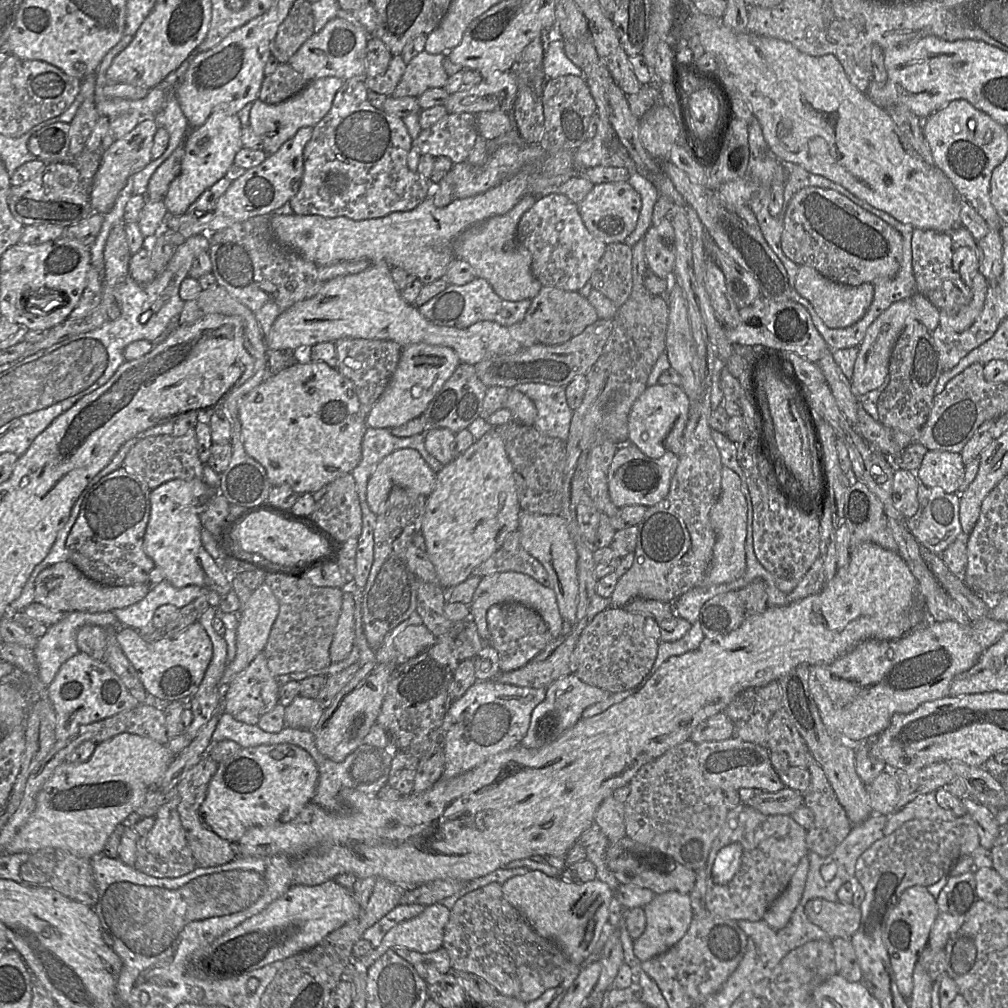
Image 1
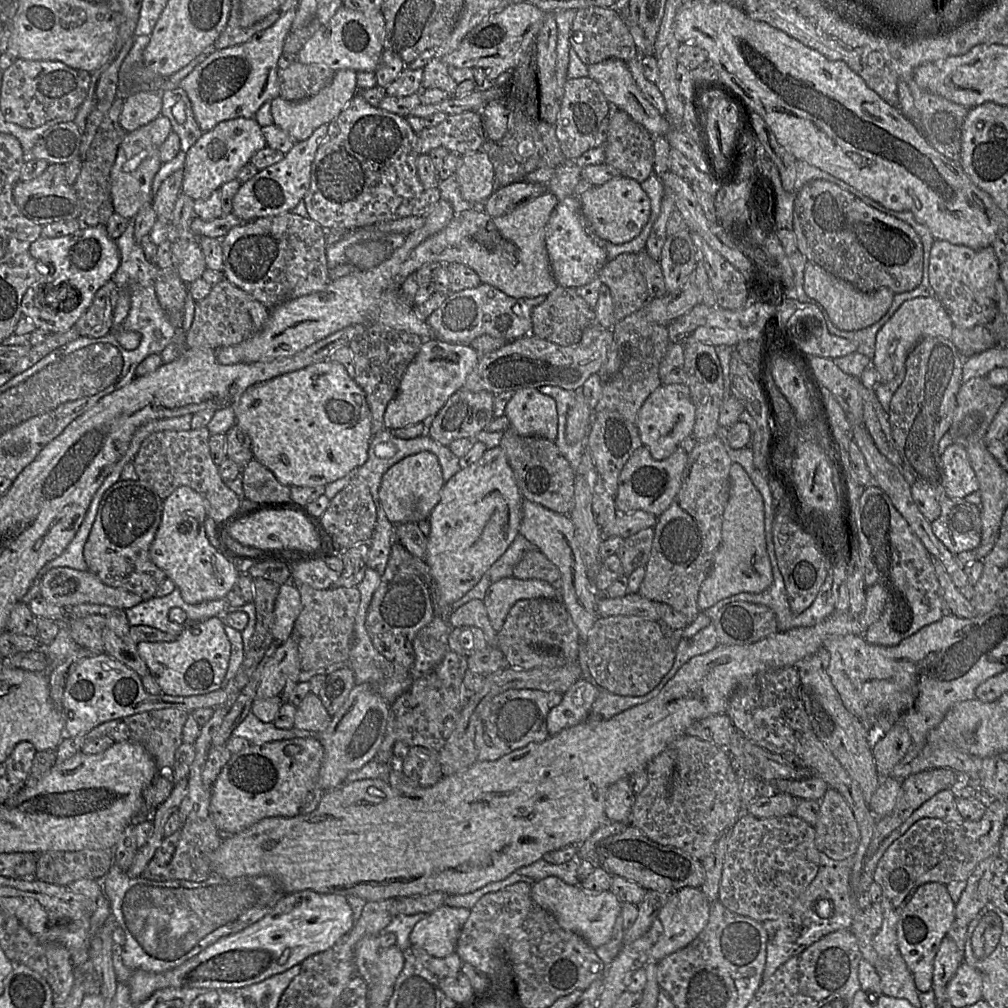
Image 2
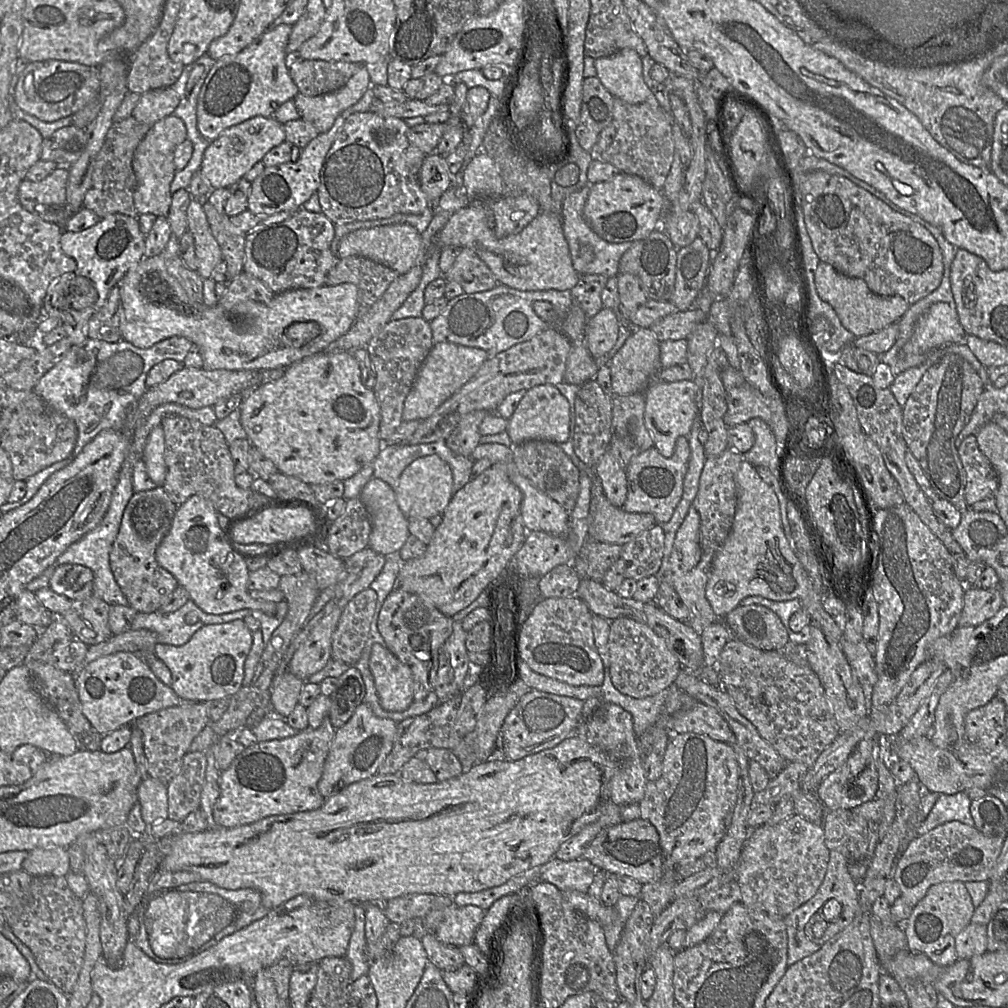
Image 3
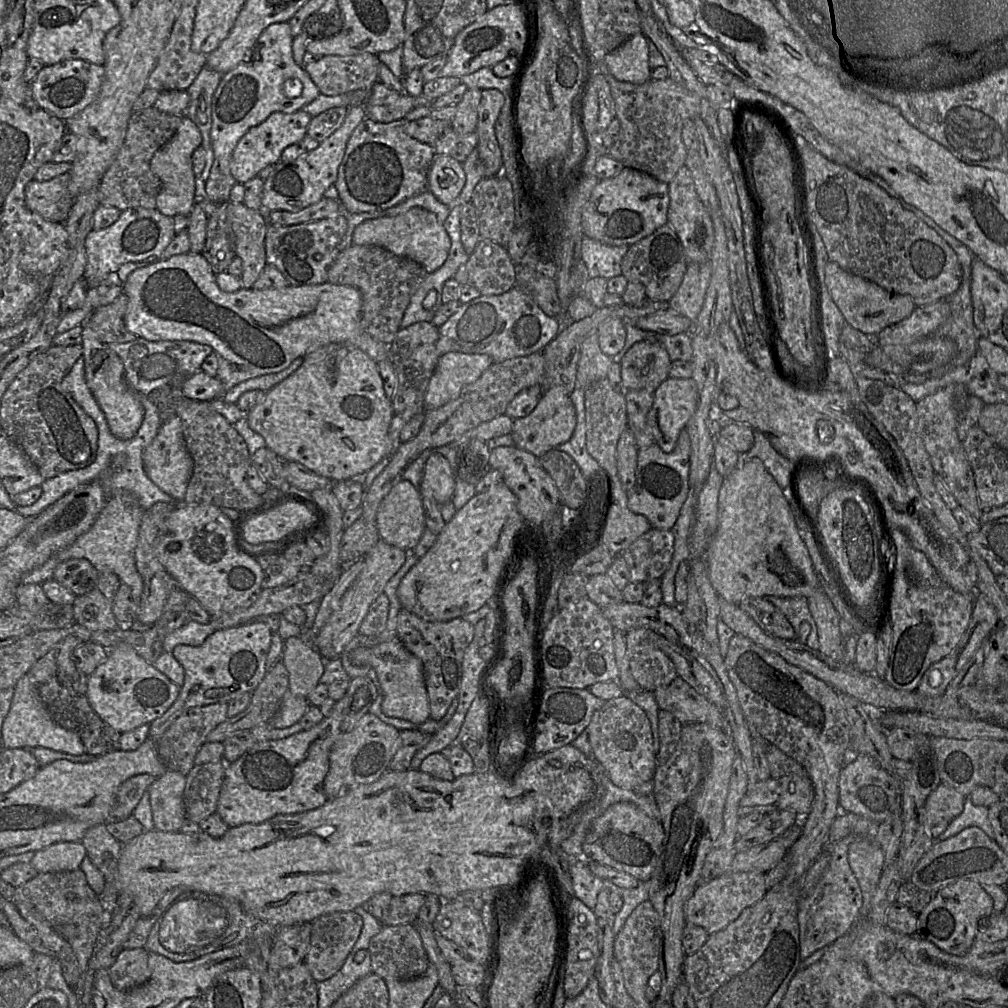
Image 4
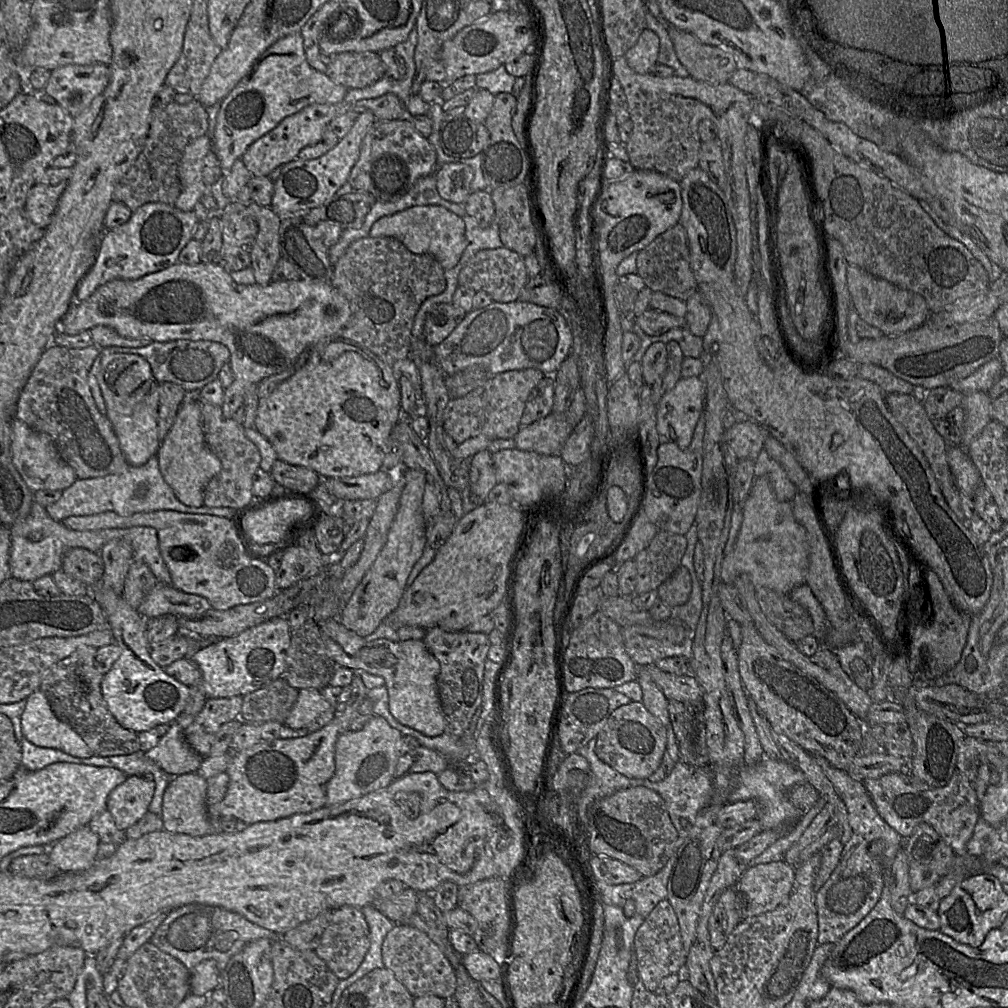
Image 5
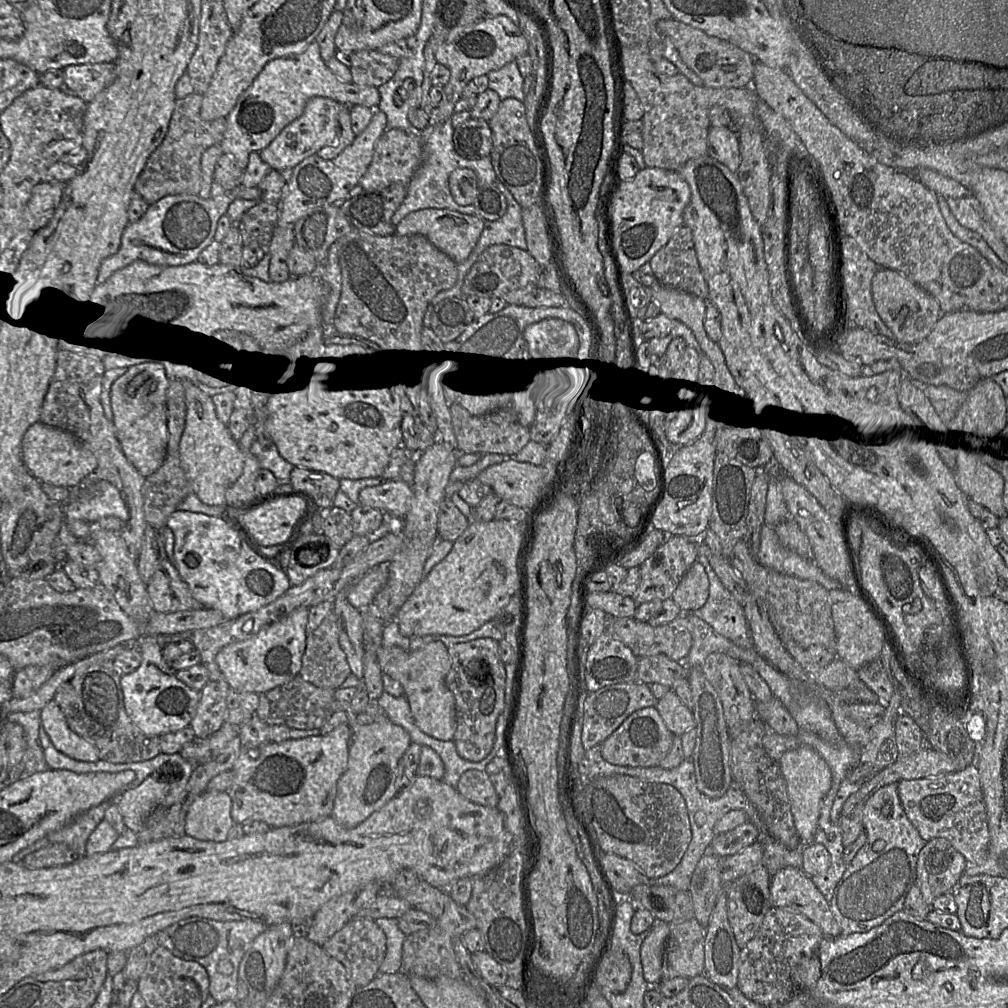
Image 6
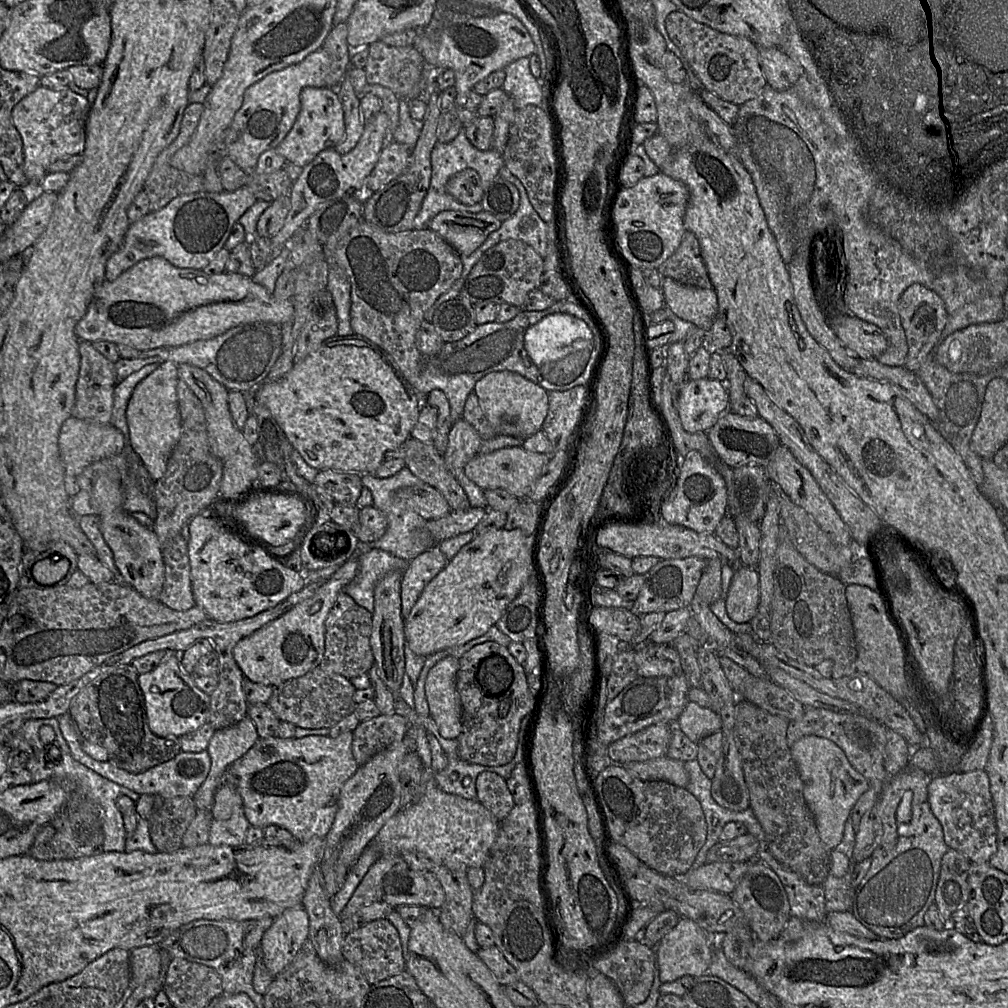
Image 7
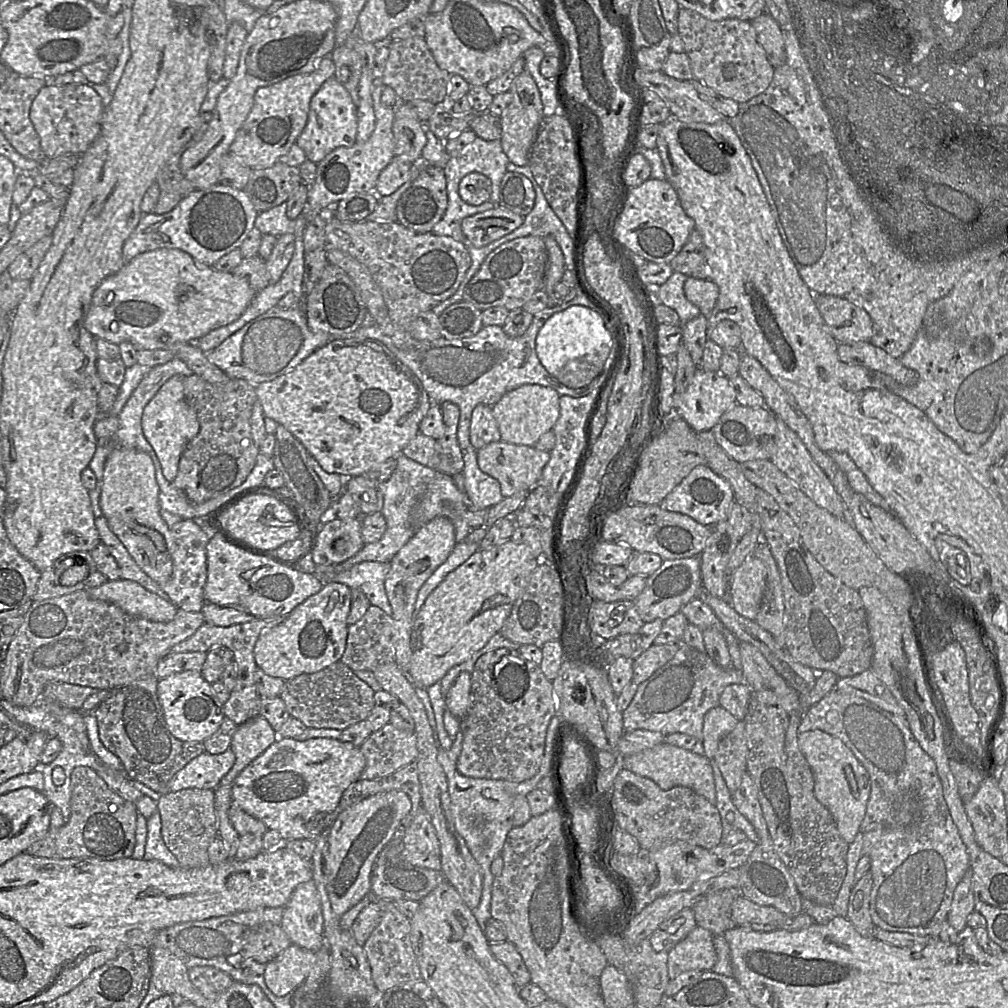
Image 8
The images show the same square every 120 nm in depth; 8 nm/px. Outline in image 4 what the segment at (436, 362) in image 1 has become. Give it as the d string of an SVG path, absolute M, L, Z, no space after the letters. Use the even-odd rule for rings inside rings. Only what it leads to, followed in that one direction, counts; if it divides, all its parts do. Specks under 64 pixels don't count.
M449 352L441 355L425 392L424 411L434 410L457 398L464 388L479 379L493 363L486 354Z

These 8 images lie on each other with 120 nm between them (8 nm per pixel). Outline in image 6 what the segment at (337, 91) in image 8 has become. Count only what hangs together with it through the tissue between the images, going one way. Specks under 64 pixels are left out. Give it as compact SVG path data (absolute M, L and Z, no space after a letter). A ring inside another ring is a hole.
M312 97L302 114L285 126L266 148L258 152L261 159L270 165L272 170L281 171L294 168L305 158L316 154L324 147L333 146L336 142L336 121L343 106L348 105L326 97Z

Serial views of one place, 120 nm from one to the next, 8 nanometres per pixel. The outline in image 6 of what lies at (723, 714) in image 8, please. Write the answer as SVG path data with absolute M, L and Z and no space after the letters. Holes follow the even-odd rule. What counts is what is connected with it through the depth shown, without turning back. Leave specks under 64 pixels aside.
M671 690L658 699L655 708L668 730L674 735L681 736L693 726L694 720L691 709L684 705Z

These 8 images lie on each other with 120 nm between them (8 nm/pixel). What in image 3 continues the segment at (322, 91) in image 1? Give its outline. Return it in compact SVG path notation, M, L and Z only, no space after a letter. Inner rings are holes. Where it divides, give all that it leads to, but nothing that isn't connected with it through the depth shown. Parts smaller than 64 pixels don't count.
M361 65L342 88L318 96L299 93L293 101L300 113L300 119L312 123L320 133L324 133L345 110L364 95L371 85L367 69Z

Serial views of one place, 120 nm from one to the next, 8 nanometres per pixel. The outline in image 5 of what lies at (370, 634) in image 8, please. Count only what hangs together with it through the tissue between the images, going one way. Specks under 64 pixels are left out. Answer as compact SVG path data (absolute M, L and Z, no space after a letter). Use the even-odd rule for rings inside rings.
M308 620L301 628L291 630L291 644L287 650L286 669L281 677L286 679L292 687L299 690L307 688L321 690L330 685L336 666L337 664L326 654L320 627L314 620Z

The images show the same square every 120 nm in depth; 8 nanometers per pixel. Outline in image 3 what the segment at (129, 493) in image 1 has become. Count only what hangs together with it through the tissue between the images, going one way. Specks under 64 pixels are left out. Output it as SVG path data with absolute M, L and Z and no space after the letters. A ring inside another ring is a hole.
M158 486L152 490L134 492L123 512L120 529L110 553L110 566L128 605L137 612L159 611L179 586L176 578L155 557L156 548L168 532L177 506L163 487Z

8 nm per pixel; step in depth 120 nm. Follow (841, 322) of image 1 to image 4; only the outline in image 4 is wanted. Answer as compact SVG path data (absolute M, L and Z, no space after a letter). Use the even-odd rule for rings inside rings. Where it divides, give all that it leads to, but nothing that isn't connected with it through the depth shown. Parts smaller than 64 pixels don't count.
M831 261L825 267L825 285L846 323L869 336L877 336L885 328L904 320L916 308L910 296L891 293Z

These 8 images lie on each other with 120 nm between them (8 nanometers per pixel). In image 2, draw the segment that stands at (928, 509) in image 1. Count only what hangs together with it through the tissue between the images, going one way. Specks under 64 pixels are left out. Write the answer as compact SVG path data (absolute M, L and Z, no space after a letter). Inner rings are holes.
M935 495L941 513L931 522L935 536L954 555L973 550L981 542L981 509L964 498Z

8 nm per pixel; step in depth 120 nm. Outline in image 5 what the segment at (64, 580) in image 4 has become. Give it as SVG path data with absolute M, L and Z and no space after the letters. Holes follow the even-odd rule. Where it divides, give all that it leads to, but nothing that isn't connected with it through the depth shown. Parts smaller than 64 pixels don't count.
M77 547L64 554L61 569L68 576L85 583L91 588L101 580L103 561L99 552Z

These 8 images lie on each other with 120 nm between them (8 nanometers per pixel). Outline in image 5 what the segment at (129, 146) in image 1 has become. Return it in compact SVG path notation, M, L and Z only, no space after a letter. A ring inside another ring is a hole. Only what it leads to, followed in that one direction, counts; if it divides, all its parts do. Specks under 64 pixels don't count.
M207 135L195 139L185 148L178 167L181 192L173 204L177 209L192 211L206 192L202 171L204 158L210 151L212 142Z

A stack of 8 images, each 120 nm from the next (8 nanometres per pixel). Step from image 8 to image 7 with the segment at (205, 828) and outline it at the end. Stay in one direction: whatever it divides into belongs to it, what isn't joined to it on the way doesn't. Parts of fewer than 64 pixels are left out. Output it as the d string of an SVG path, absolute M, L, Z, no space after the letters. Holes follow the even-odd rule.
M154 795L147 818L152 843L159 852L172 853L183 848L183 836L196 816L197 810L190 797Z

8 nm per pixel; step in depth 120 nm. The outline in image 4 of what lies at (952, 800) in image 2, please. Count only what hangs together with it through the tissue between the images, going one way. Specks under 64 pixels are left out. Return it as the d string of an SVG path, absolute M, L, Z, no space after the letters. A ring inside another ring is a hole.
M967 796L961 814L952 820L937 840L944 840L955 836L968 827L978 827L994 840L993 829L988 819L988 808L975 805L970 797Z

